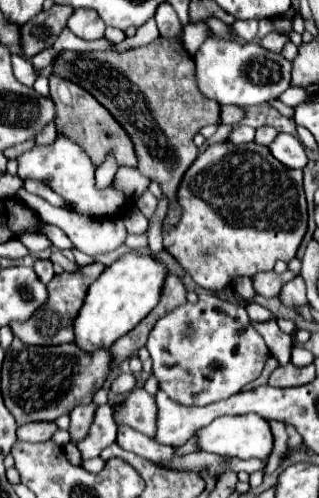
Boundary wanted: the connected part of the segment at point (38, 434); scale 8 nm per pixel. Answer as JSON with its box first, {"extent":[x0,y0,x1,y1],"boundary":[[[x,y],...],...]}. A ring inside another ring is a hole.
{"extent":[18,423,58,443],"boundary":[[[26,423],[18,427],[18,441],[42,443],[42,441],[48,441],[56,429],[58,429],[56,423]]]}

